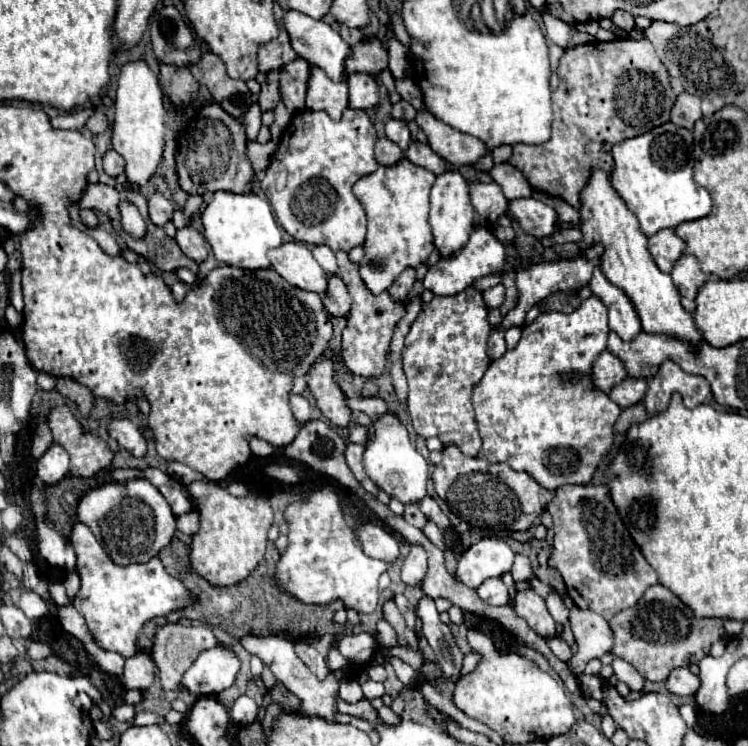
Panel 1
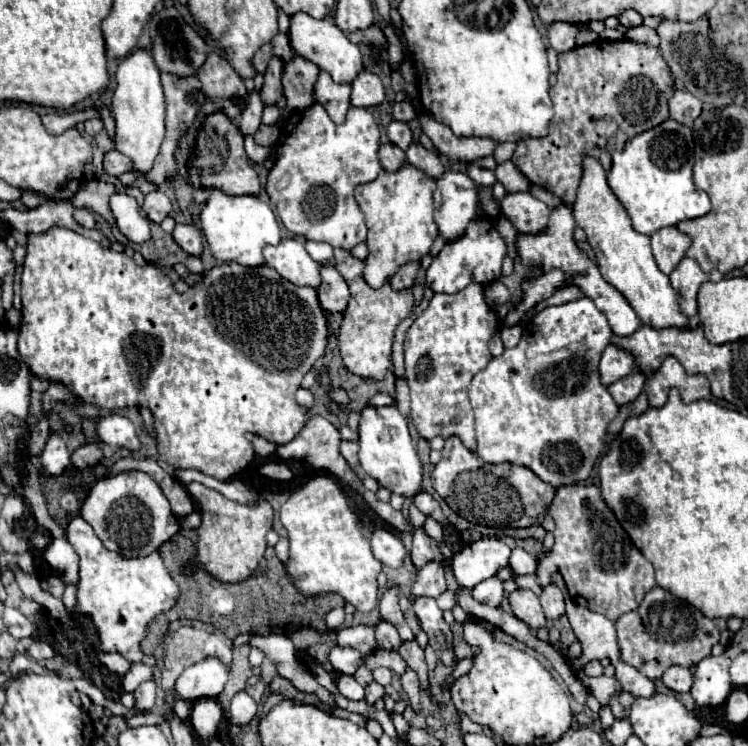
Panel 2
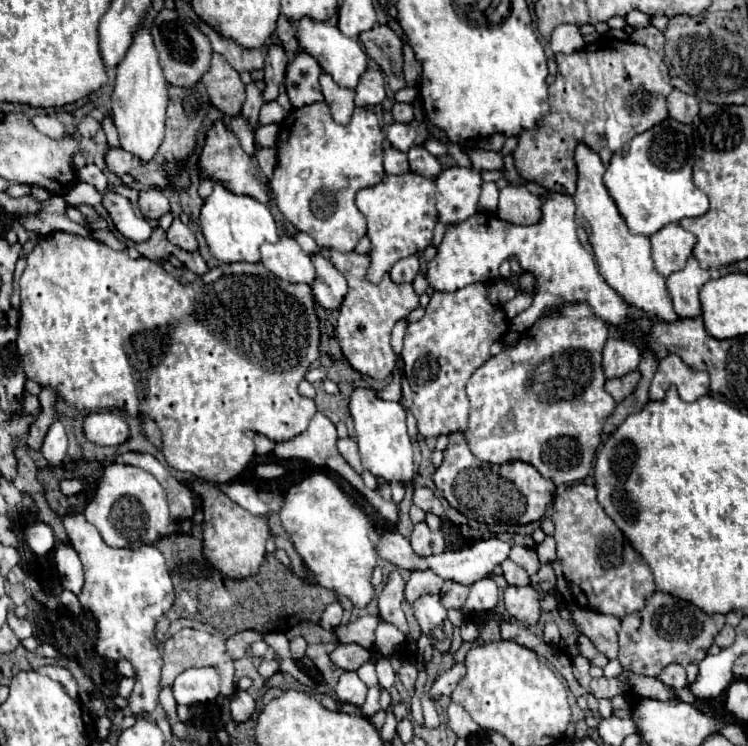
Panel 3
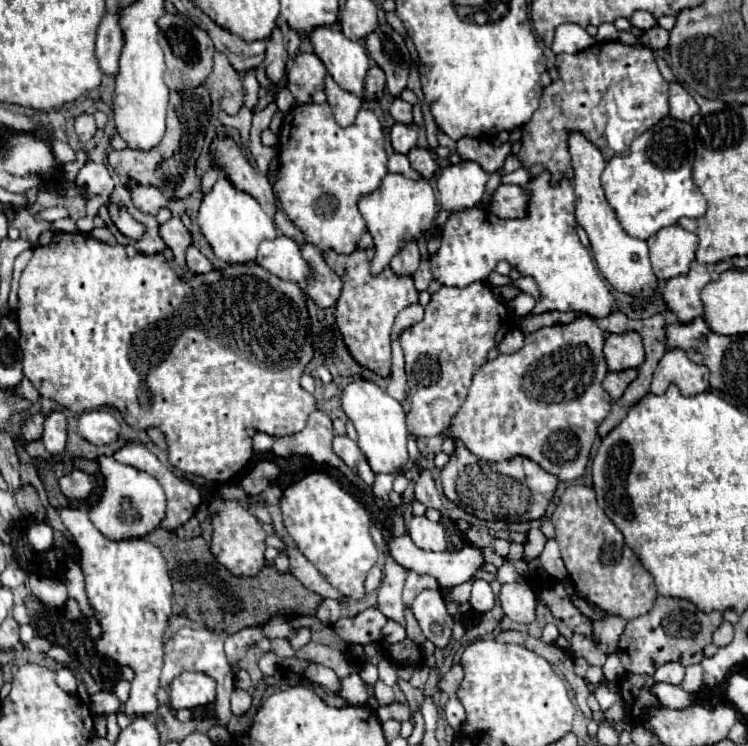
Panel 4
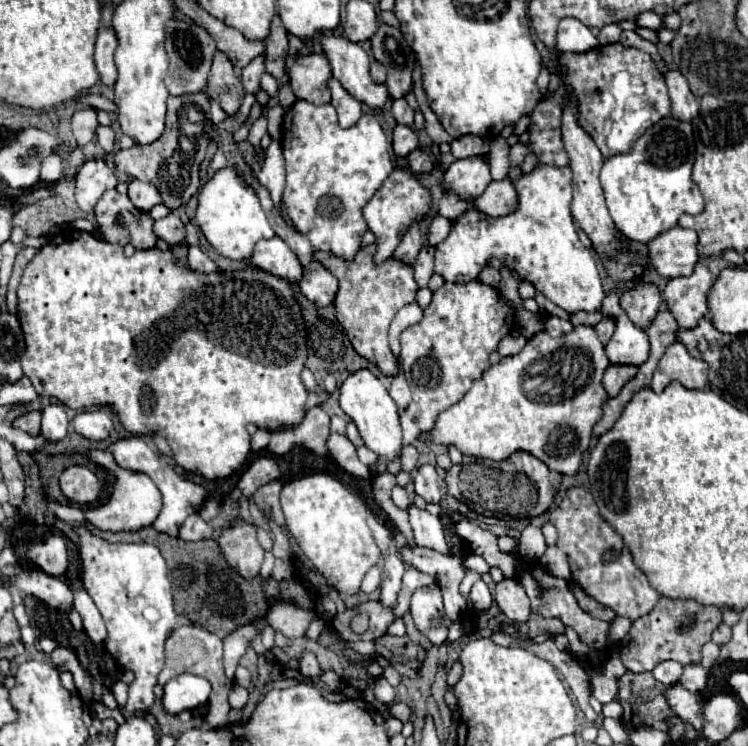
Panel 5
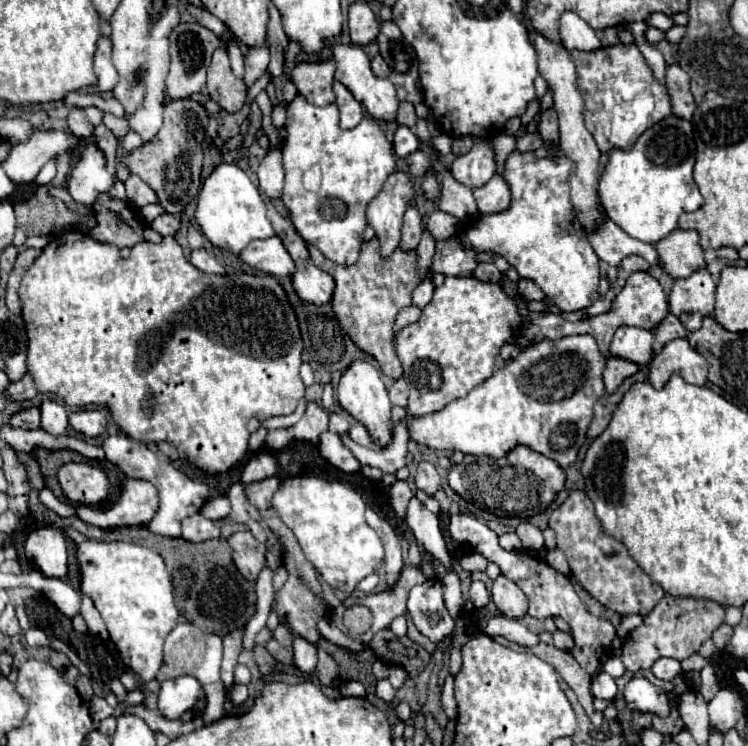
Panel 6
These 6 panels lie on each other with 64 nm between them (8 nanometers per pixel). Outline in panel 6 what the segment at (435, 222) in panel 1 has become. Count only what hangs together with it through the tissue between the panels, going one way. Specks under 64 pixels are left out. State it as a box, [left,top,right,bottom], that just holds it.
[450,142,496,188]

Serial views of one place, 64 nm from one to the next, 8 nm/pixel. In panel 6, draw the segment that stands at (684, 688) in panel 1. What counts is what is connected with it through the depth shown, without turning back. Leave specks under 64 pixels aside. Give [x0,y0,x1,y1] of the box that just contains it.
[652,658,682,680]

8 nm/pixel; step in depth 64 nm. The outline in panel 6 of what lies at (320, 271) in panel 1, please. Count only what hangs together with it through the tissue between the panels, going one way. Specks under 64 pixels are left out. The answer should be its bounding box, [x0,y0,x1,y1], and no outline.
[240,236,296,276]

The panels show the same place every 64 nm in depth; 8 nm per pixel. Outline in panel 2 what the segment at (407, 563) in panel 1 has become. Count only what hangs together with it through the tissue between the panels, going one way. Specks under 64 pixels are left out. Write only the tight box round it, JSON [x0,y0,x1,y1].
[410,530,440,570]

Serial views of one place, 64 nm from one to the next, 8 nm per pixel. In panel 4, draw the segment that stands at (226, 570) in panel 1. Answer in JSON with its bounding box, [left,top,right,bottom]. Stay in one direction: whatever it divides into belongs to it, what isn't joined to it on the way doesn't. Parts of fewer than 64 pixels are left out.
[210,496,266,576]

